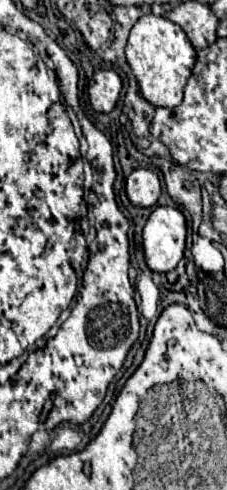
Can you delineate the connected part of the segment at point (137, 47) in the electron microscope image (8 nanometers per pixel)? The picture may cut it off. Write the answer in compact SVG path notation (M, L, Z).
M141 16L137 24L131 28L125 54L139 82L141 94L149 104L163 108L177 108L181 104L185 84L191 76L193 64L197 62L197 52L181 26L177 26L165 16Z

